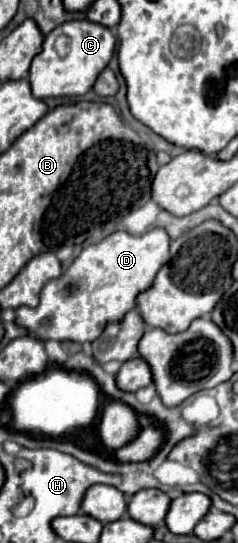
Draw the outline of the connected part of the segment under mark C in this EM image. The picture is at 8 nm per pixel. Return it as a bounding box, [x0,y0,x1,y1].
[30,21,116,99]

